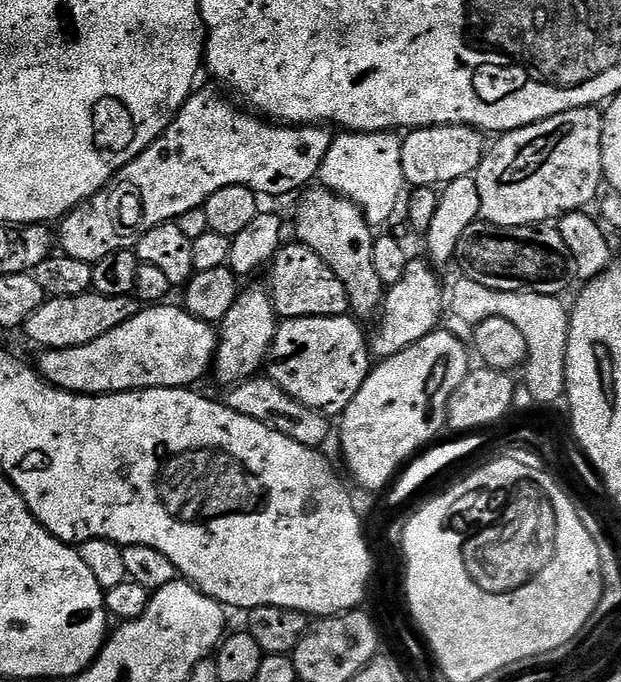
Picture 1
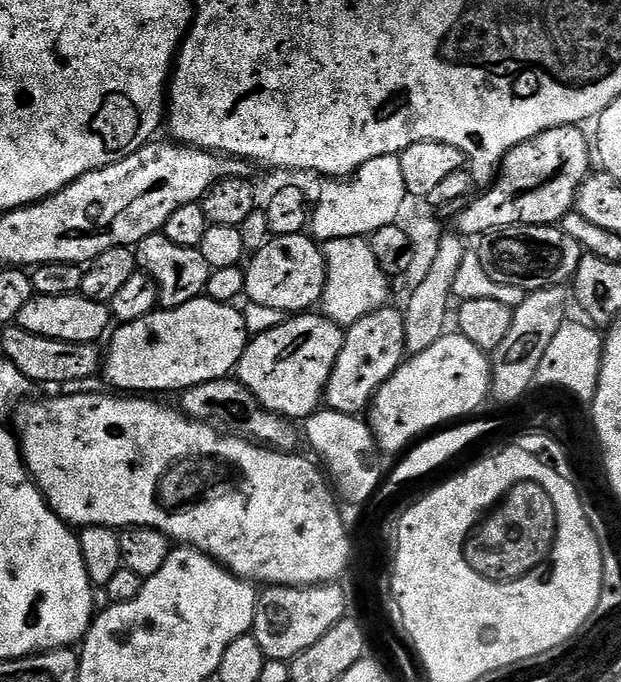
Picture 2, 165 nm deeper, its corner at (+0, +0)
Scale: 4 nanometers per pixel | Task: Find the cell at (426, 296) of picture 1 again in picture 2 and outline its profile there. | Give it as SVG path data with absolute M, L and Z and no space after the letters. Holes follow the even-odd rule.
M385 306L366 314L366 318L358 318L358 322L347 325L344 333L344 345L338 354L338 362L334 362L334 370L330 374L330 382L324 391L324 404L329 409L341 411L342 414L359 417L367 413L372 406L372 399L377 390L400 369L406 359L404 343L406 342L406 330L404 329L404 314L398 307Z

